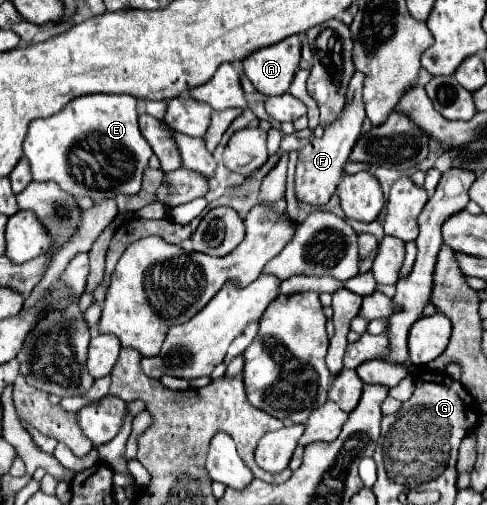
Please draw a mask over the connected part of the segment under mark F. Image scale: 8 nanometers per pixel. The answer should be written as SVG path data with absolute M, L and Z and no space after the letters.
M355 71L349 81L349 89L347 89L347 105L339 113L337 121L331 121L331 125L325 127L323 137L313 137L299 153L297 173L295 173L295 195L303 203L313 203L313 205L327 203L341 181L343 165L347 163L347 157L361 133L361 123L365 119L365 107L363 107L363 99L361 99L363 81L365 81L365 75Z

